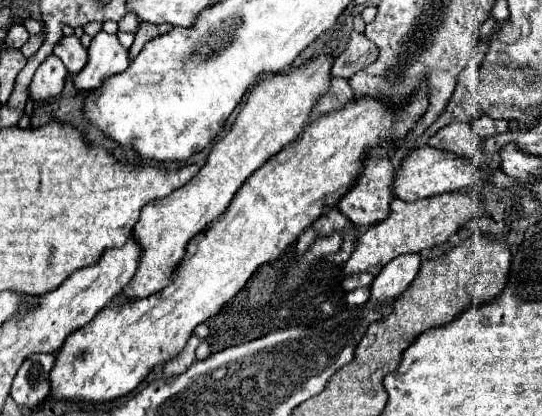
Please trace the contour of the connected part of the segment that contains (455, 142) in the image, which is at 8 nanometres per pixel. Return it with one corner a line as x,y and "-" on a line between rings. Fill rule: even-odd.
450,123
442,127
436,135
430,137
428,145
436,149
454,151
458,155
466,155
478,169
486,167
486,155
482,151
482,141
474,135
470,123

